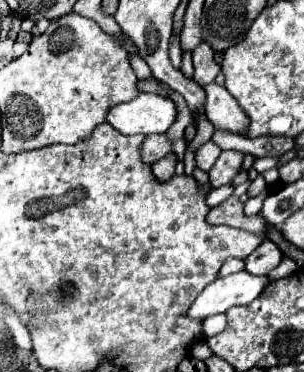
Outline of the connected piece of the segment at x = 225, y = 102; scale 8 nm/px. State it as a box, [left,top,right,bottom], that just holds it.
[203,82,249,132]

